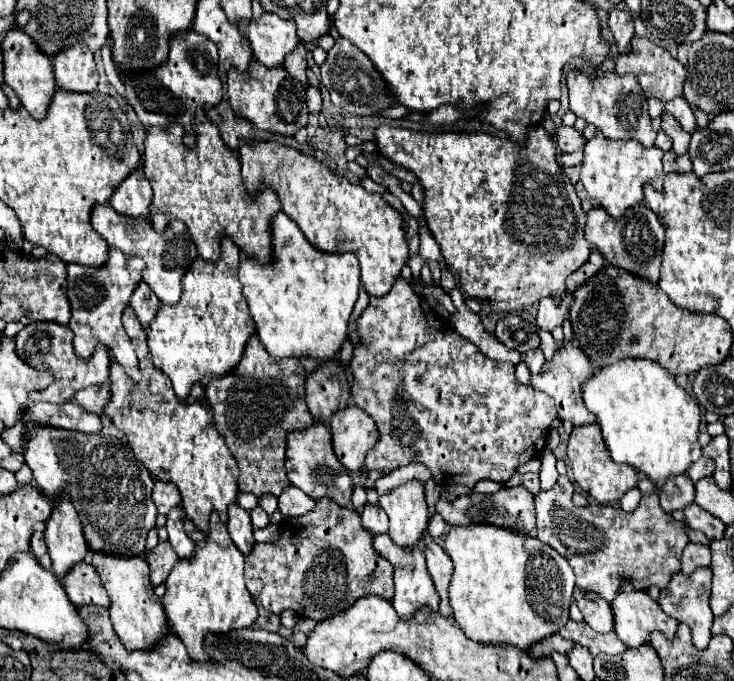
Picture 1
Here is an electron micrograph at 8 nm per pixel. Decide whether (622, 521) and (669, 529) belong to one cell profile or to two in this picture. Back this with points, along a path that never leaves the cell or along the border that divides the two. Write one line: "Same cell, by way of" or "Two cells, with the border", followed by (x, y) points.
Same cell, by way of (646, 522)

